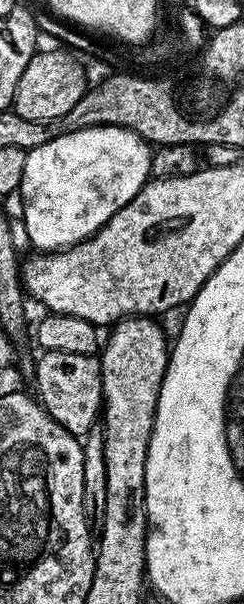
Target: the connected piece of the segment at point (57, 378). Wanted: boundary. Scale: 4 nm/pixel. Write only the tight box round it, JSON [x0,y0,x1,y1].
[35,351,103,439]

